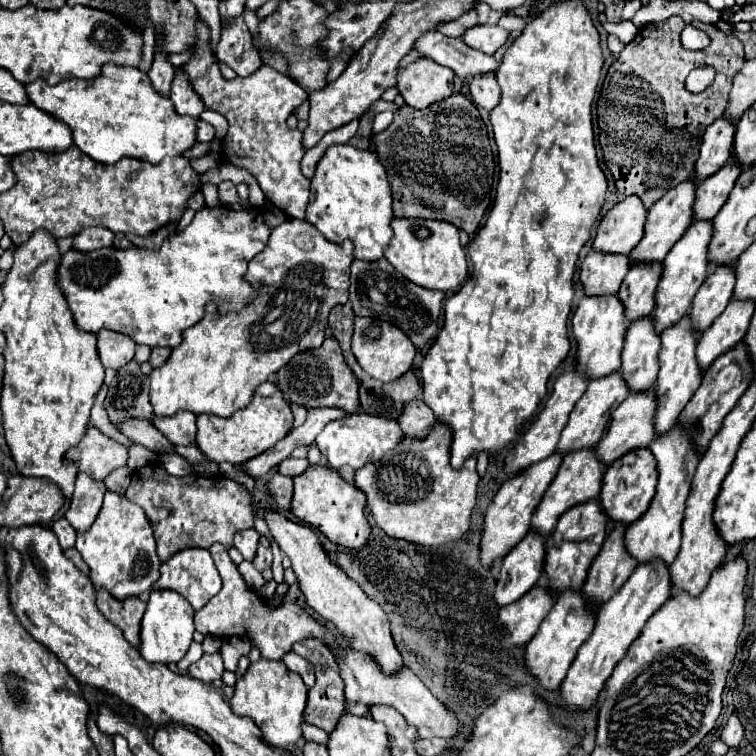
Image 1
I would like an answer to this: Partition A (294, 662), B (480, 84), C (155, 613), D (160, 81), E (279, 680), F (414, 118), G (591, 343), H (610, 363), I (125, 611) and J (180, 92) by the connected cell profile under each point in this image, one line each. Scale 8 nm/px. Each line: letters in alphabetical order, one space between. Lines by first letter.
A
B
C
D
E
F
G H
I
J

